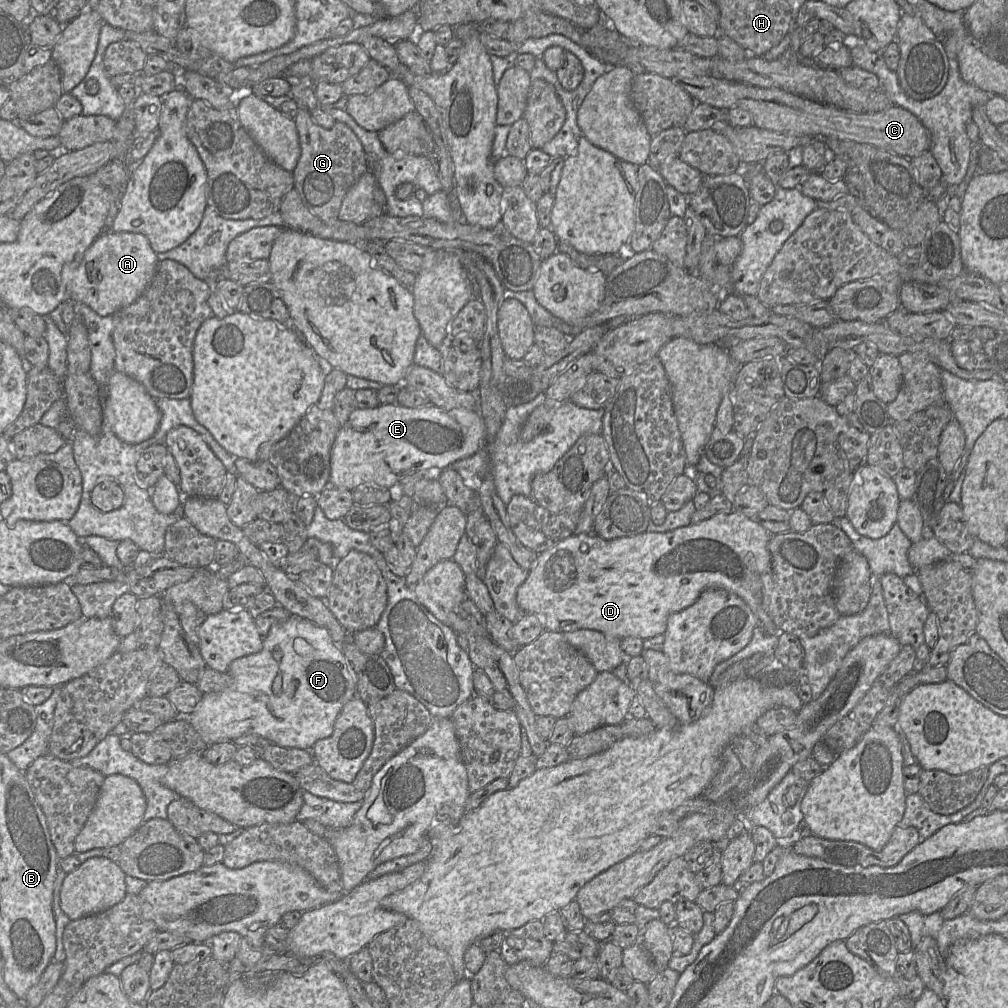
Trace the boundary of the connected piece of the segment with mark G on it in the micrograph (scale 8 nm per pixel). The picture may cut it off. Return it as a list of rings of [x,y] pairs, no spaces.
[[[298,106],[294,118],[301,155],[293,170],[294,188],[305,207],[325,224],[338,220],[342,200],[354,183],[368,171],[360,140],[345,123],[336,121],[327,129],[312,120],[306,108]]]

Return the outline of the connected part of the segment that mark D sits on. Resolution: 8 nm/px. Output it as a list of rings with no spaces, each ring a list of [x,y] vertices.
[[[731,512],[730,514],[716,515],[710,519],[685,527],[676,528],[667,532],[644,532],[631,537],[620,537],[612,540],[605,540],[594,532],[571,535],[553,547],[538,554],[531,567],[525,582],[517,590],[517,604],[525,614],[536,614],[544,621],[546,630],[551,632],[565,633],[580,629],[595,630],[605,635],[621,640],[625,637],[637,637],[643,640],[664,634],[667,629],[668,616],[679,612],[698,599],[700,594],[708,588],[723,588],[742,598],[755,614],[758,626],[761,626],[768,633],[779,633],[772,619],[763,605],[761,576],[771,570],[771,554],[768,549],[770,534],[757,520],[748,518],[742,513]]]

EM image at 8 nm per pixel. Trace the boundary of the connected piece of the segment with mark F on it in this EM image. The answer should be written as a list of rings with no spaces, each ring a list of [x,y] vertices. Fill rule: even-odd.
[[[295,615],[273,625],[263,638],[261,651],[234,660],[227,673],[231,685],[219,692],[203,694],[195,711],[186,716],[208,746],[233,742],[246,734],[257,734],[278,746],[311,750],[316,741],[332,735],[335,720],[343,706],[357,696],[356,675],[328,630]],[[275,649],[282,653],[280,660],[274,659]],[[278,674],[282,677],[282,687],[280,694],[275,694],[272,683]]]

